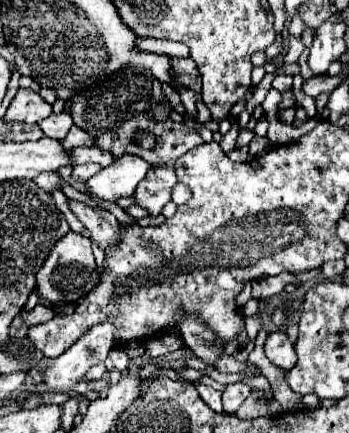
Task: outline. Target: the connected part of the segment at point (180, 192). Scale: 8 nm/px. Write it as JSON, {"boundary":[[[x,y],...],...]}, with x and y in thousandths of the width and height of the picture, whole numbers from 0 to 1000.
{"boundary":[[[507,423],[504,430],[493,439],[490,462],[504,473],[519,473],[536,469],[550,457],[547,439],[539,430]]]}

